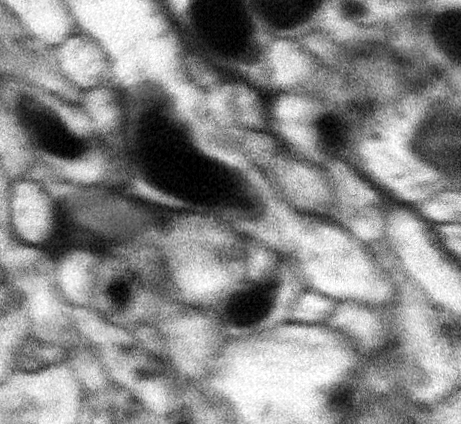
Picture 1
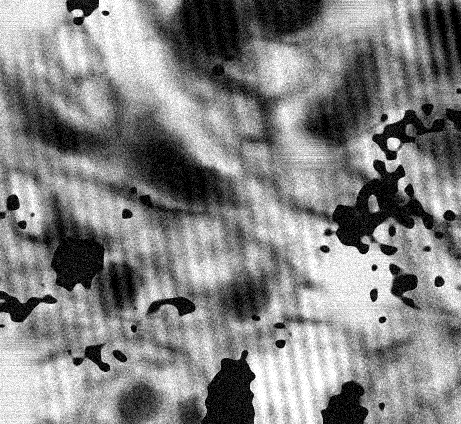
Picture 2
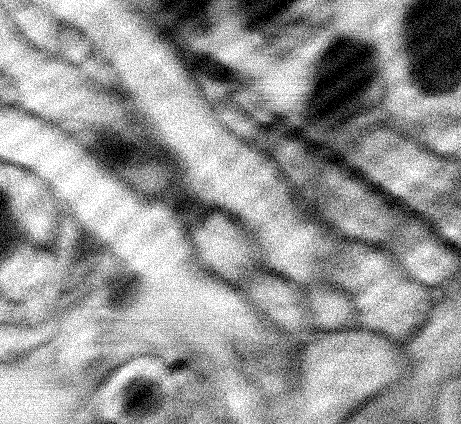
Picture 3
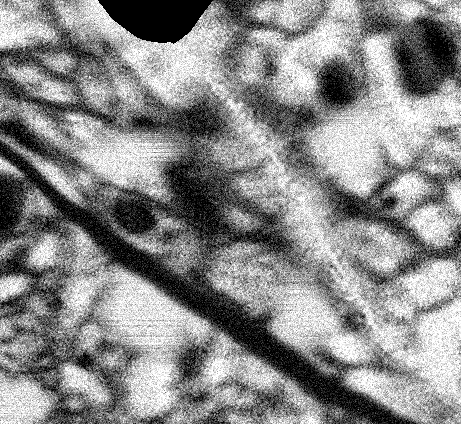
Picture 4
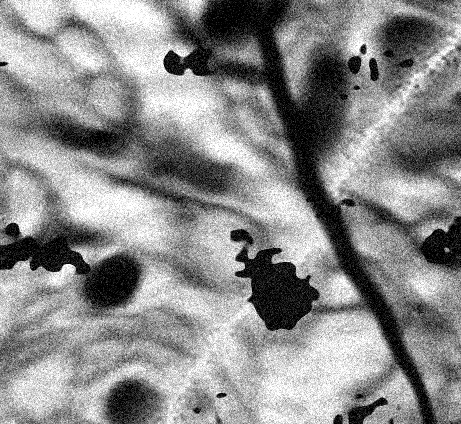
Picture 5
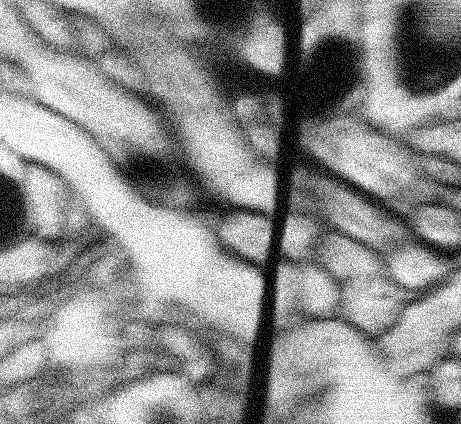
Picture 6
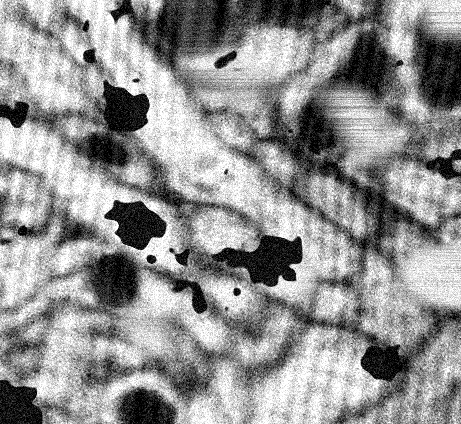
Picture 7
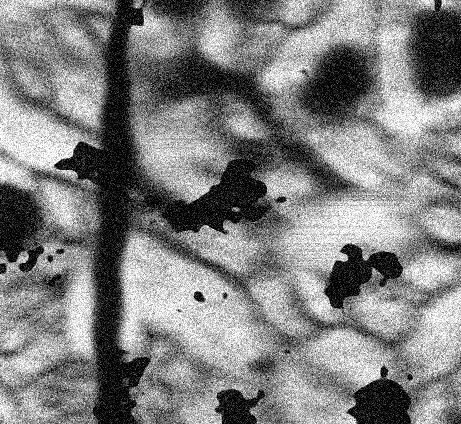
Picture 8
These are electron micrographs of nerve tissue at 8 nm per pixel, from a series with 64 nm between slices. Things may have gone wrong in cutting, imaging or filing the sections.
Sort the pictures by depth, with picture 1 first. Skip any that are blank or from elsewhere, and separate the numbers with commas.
1, 2, 5, 7, 3, 6, 8, 4

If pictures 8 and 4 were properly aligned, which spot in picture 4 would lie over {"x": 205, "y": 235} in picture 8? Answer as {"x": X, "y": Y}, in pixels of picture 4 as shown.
{"x": 222, "y": 262}

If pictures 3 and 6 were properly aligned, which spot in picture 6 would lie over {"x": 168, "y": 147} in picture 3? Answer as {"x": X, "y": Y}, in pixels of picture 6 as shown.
{"x": 186, "y": 163}

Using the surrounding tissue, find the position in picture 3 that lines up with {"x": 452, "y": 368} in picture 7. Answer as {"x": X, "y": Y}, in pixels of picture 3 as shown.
{"x": 445, "y": 349}

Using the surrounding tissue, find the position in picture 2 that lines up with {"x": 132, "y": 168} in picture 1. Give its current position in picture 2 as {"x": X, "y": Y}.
{"x": 130, "y": 169}

